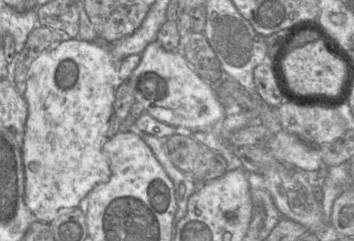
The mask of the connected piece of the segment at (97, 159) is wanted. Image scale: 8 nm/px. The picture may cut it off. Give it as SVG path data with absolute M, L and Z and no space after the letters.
M71 38L68 41L53 43L49 48L44 50L31 64L26 80L19 91L28 105L28 114L25 124L25 133L22 147L22 161L24 167L25 187L24 202L32 212L34 218L41 222L49 224L67 211L78 207L88 193L97 185L107 183L111 177L111 169L107 156L103 151L103 144L106 141L105 135L108 130L109 120L114 112L115 101L115 76L117 69L119 73L119 63L122 60L116 60L111 52L110 45L103 40L99 42L84 41L79 38Z

